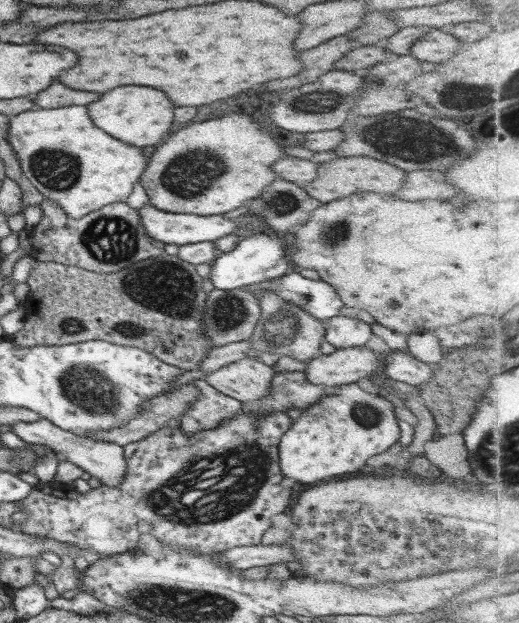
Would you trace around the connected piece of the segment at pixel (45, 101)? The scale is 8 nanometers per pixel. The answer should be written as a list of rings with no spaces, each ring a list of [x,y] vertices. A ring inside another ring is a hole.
[[[51,83],[51,87],[47,87],[35,95],[32,103],[41,109],[55,109],[55,107],[67,107],[67,105],[87,105],[93,99],[97,99],[97,93],[71,91],[59,83]]]

